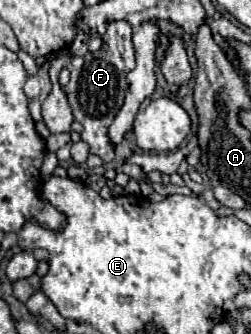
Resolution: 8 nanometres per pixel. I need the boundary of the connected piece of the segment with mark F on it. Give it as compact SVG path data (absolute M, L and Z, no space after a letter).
M113 21L113 25L107 25L105 41L109 45L107 51L95 51L95 53L87 53L83 57L71 59L71 63L67 67L71 73L71 81L63 89L65 89L65 95L73 109L75 121L79 121L83 125L81 139L91 147L91 153L99 155L107 163L107 161L113 161L113 157L115 157L113 143L109 141L107 129L123 105L123 97L125 97L125 89L127 89L127 73L135 69L131 25L127 21Z

